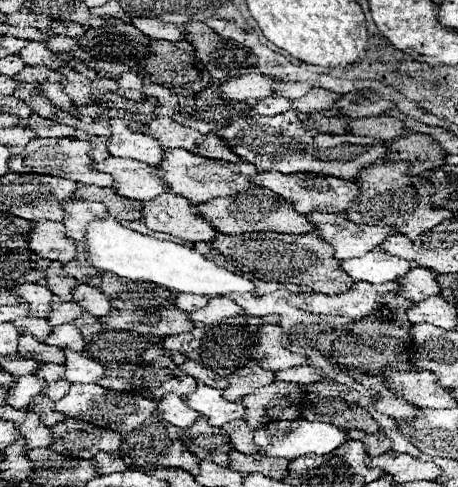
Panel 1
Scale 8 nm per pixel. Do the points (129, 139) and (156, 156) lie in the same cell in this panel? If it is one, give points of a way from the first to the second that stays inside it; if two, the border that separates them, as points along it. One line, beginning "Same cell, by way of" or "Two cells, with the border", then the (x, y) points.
Same cell, by way of (140, 151)

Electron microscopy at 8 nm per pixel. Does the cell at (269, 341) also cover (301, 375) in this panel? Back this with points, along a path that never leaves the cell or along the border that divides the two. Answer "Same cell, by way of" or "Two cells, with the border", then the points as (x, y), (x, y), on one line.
Two cells, with the border (275, 373), (280, 370), (303, 366), (306, 363)

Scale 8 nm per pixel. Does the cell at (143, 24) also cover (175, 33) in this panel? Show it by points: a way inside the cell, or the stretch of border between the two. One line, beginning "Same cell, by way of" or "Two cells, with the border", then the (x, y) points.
Same cell, by way of (159, 32)

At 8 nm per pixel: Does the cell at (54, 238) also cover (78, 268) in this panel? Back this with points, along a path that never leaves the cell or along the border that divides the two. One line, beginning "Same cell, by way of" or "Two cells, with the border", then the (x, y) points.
Two cells, with the border (63, 265), (67, 264), (68, 262), (70, 262), (70, 260), (74, 259), (74, 256), (76, 255), (77, 249), (79, 247)

